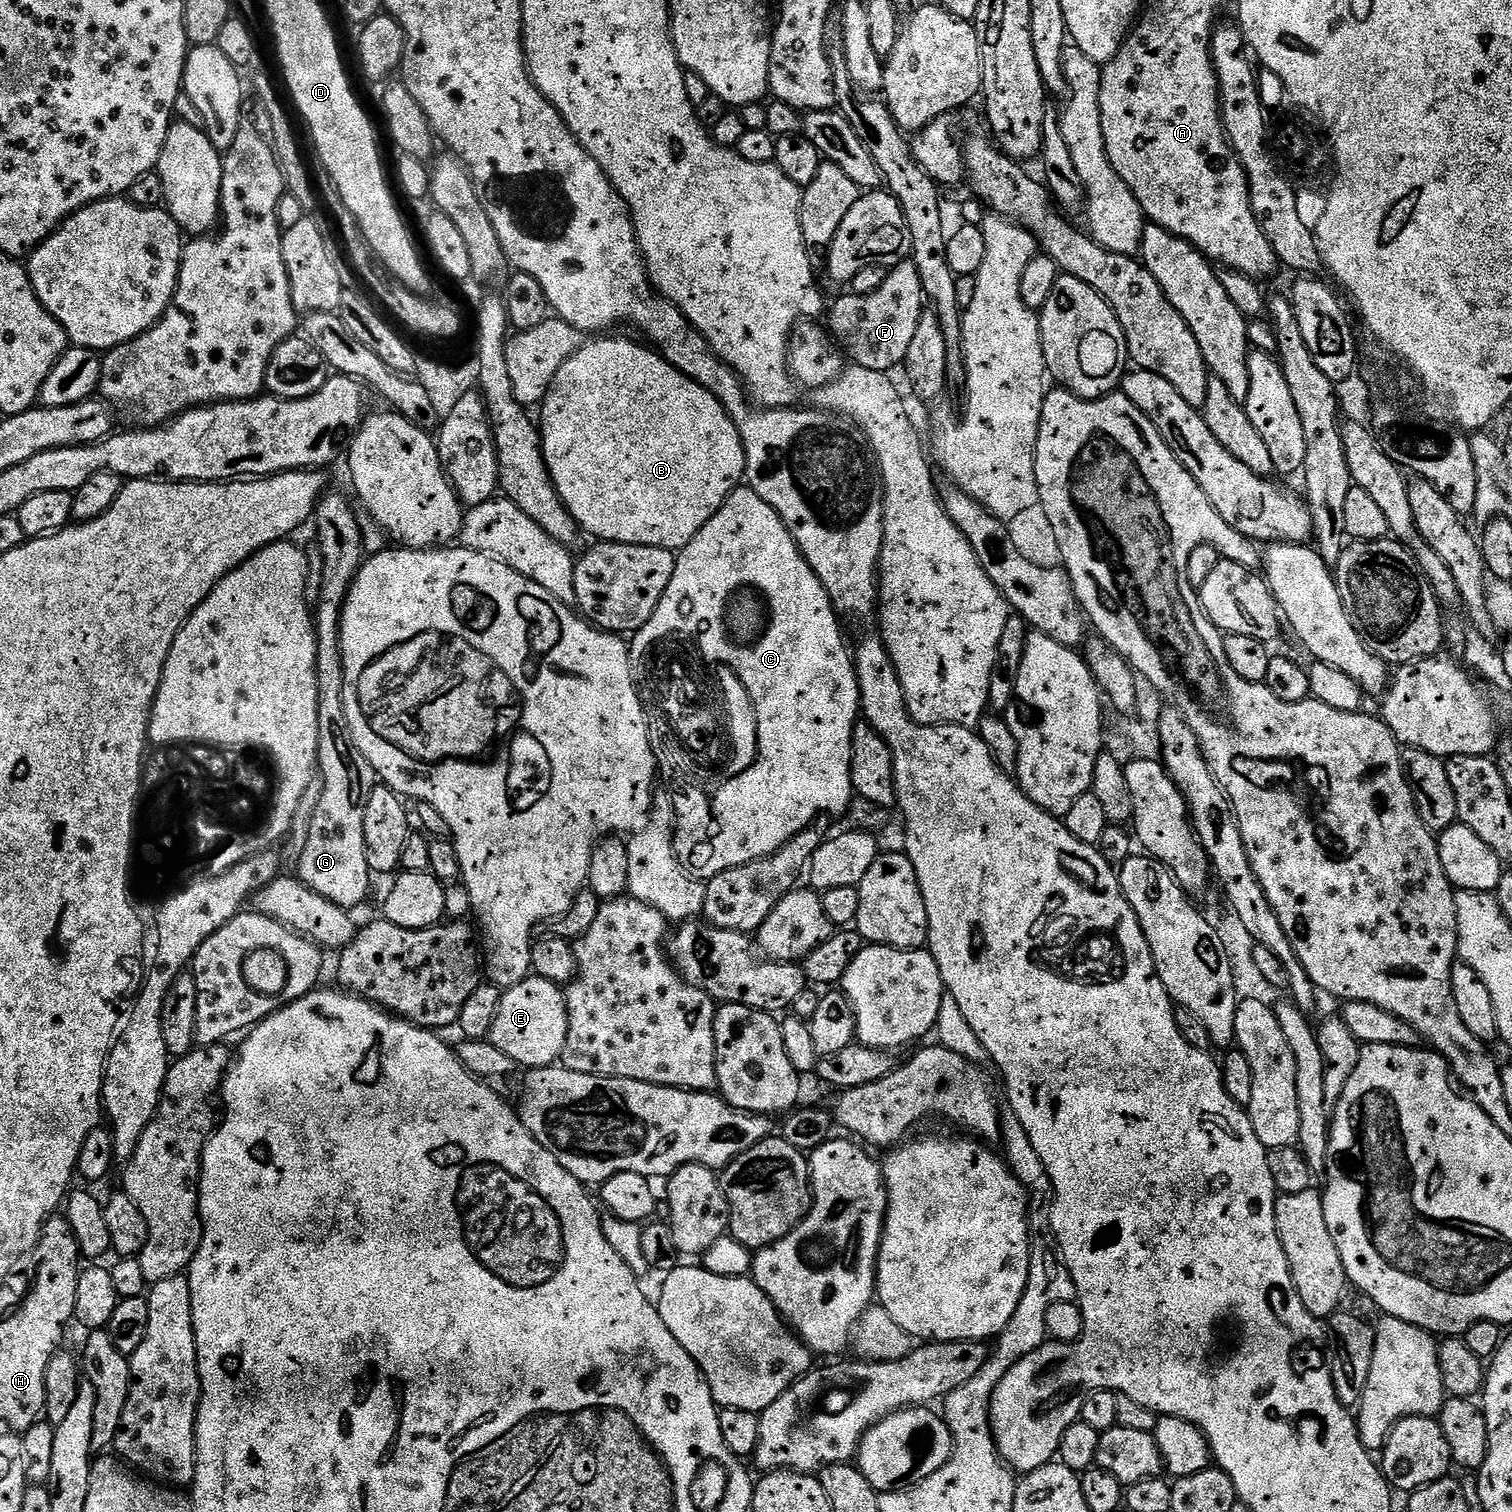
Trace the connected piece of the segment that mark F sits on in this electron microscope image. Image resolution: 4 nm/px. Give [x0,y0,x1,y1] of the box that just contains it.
[828,260,926,372]

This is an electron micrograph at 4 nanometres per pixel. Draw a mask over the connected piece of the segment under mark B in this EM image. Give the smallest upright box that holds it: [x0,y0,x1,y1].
[539,338,746,550]

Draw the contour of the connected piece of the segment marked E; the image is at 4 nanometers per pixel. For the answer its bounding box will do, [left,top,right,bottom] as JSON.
[490,974,568,1069]

